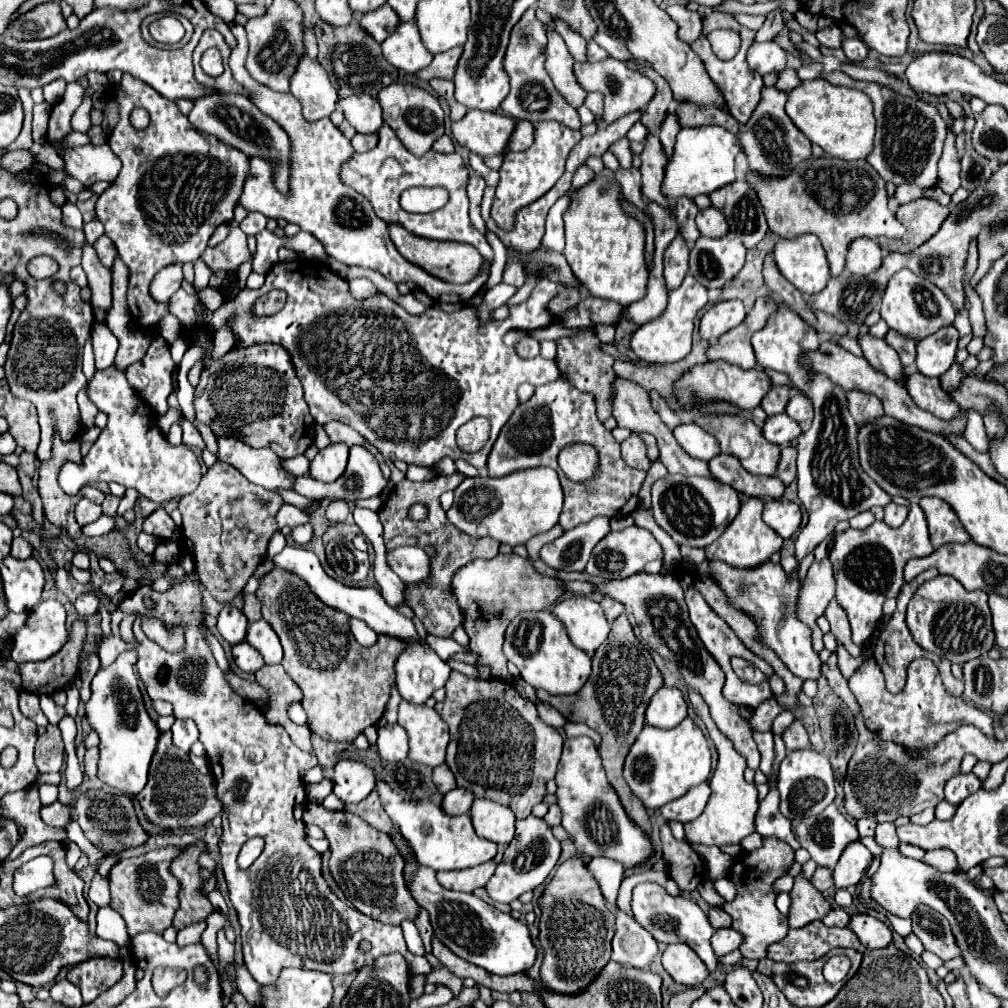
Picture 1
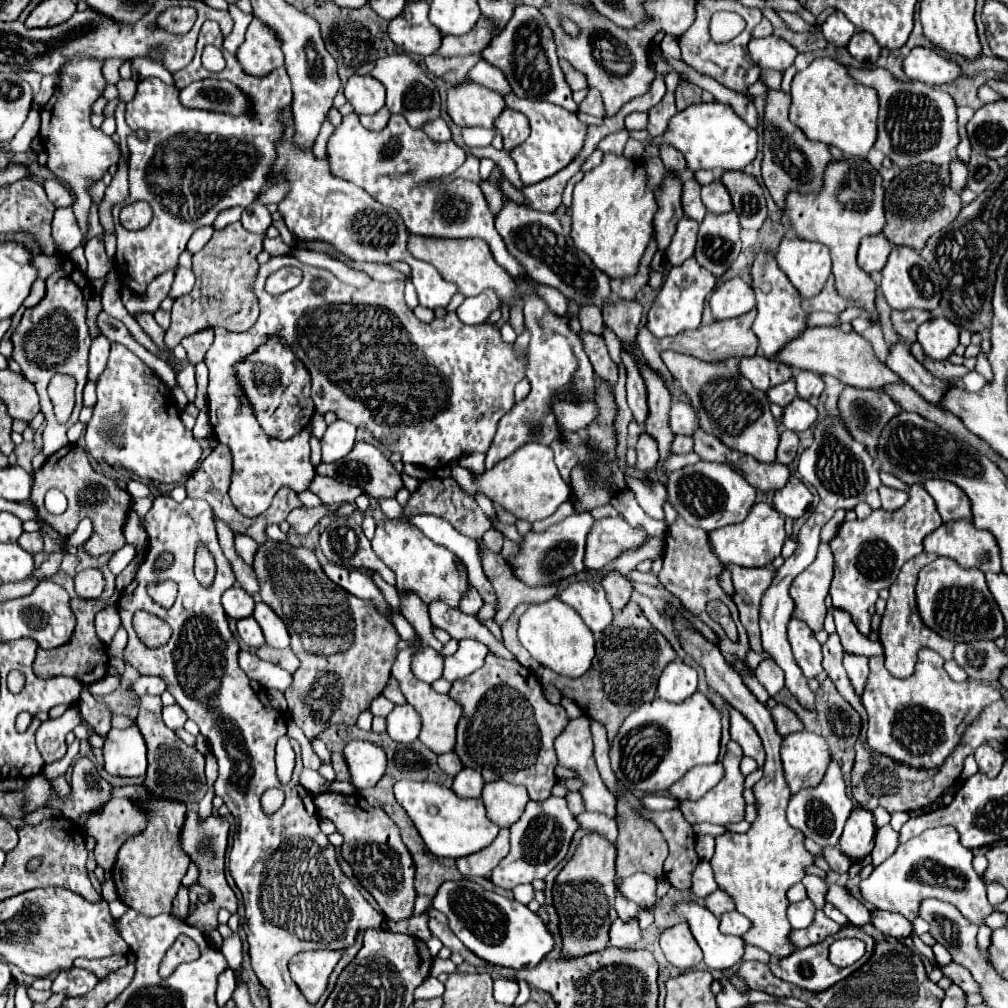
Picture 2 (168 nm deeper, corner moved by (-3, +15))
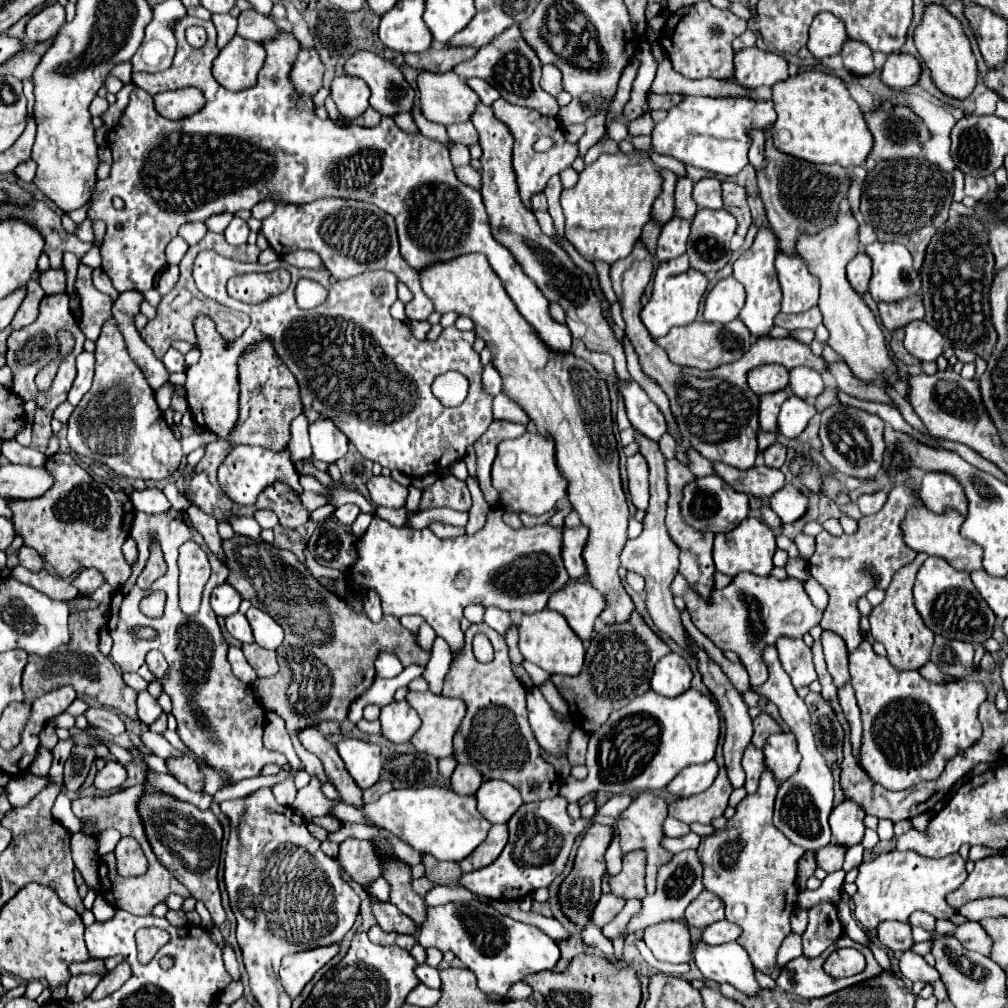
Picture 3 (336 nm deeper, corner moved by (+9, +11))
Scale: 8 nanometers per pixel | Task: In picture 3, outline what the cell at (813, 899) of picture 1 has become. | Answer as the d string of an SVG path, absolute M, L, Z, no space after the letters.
M790 933L788 939L784 939L784 943L780 945L778 949L778 955L776 955L776 967L784 967L788 961L796 959L802 955L802 943L800 943L800 935L796 933Z

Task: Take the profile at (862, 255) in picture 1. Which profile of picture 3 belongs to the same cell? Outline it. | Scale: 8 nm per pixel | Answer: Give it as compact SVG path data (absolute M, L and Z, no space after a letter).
M858 253L850 263L848 263L848 281L856 293L864 295L868 291L868 281L872 277L872 267L870 259L866 253Z

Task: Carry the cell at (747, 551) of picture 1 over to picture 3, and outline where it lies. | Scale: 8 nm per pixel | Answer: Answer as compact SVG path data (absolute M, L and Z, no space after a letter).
M746 517L734 531L724 533L724 535L716 535L714 539L714 563L716 569L720 573L726 573L730 577L736 577L738 573L746 571L752 575L760 575L760 577L768 577L772 571L772 555L776 551L776 537L772 533L772 529L754 517Z

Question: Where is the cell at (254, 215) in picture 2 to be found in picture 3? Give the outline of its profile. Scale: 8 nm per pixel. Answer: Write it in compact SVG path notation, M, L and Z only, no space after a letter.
M234 217L224 231L224 237L230 245L242 245L242 243L246 243L248 233L250 233L250 229L248 229L246 221L240 219L240 217Z

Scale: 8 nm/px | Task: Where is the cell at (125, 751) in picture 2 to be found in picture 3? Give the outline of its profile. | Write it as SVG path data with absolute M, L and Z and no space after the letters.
M106 763L106 767L102 771L98 771L98 775L94 777L94 787L108 791L112 787L122 785L122 781L126 779L126 769L120 763Z

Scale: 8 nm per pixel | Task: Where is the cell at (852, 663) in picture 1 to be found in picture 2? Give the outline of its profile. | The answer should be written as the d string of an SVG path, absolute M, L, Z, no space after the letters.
M844 653L844 669L846 669L856 693L860 695L864 689L866 675L868 675L868 657L856 657L854 653Z

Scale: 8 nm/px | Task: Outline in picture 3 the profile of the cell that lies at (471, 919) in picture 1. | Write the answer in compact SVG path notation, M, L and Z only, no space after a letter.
M480 901L428 907L426 923L418 933L418 943L422 947L438 947L440 951L454 951L454 955L474 971L480 991L486 995L498 995L502 999L514 983L522 981L530 973L554 969L560 959L556 941L538 927L500 915L496 909Z

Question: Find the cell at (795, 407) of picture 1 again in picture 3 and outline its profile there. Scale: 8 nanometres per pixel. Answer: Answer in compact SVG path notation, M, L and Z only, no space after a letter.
M796 367L790 371L790 389L804 401L814 401L824 391L824 381L818 371L810 367Z

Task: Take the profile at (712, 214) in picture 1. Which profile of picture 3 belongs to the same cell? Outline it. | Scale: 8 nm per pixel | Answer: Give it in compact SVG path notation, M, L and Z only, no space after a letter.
M714 177L700 179L694 185L694 201L698 203L698 209L722 209L722 189L720 181Z

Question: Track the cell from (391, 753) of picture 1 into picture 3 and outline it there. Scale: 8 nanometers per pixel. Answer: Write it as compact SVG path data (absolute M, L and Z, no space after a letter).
M394 701L382 707L382 735L392 743L406 743L420 729L420 717L408 701Z

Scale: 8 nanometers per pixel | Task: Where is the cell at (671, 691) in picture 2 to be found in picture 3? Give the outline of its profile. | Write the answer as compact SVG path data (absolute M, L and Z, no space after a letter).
M668 653L654 667L652 689L664 697L676 697L690 689L690 681L692 669L686 659L680 653Z

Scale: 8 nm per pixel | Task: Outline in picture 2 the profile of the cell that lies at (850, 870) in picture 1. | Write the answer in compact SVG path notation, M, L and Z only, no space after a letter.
M856 807L846 821L844 833L840 837L840 849L852 863L864 861L874 849L874 837L876 827L872 813L862 807Z

